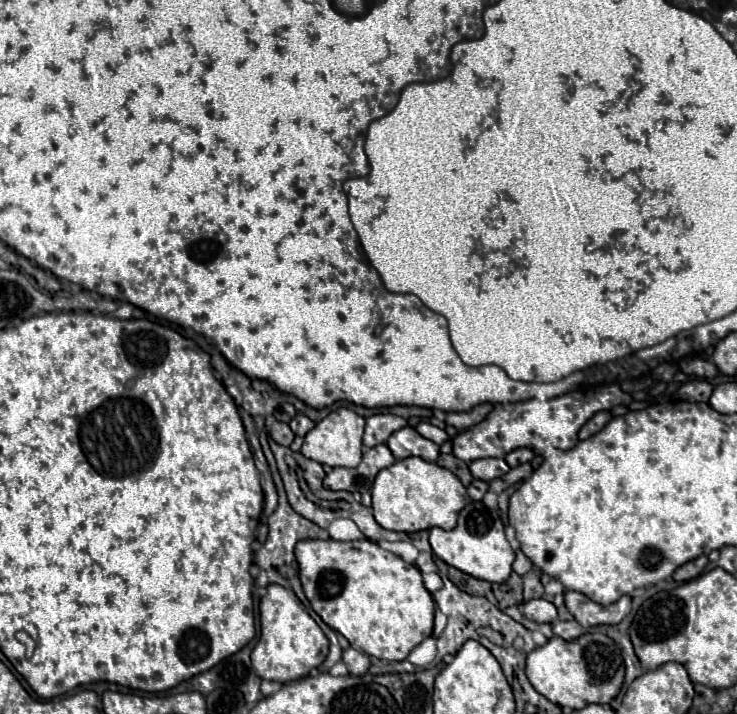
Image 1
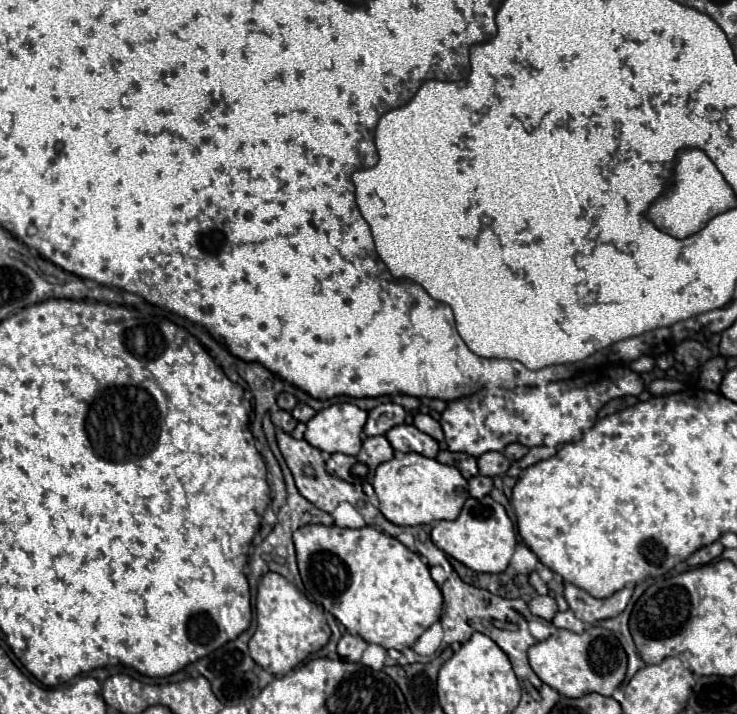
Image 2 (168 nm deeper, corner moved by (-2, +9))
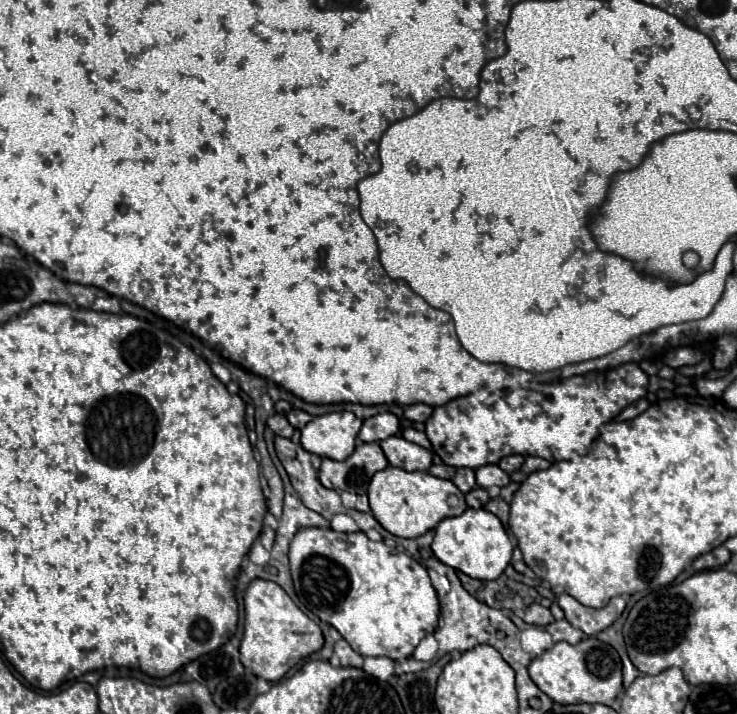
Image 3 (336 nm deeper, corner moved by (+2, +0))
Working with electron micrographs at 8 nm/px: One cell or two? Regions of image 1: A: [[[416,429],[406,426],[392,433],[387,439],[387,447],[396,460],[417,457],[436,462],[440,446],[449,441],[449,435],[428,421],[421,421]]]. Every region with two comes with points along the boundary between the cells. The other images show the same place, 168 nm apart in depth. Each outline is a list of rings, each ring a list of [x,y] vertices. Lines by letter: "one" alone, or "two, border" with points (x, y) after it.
A: two, border (415, 430), (428, 438), (440, 445)

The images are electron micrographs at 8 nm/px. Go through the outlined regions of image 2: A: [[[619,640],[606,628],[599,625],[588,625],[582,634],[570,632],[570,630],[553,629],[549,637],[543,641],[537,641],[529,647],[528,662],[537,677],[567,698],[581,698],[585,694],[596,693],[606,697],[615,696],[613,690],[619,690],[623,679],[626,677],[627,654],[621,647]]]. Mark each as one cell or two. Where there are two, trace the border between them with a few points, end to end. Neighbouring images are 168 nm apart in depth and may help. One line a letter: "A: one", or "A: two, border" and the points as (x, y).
A: one

